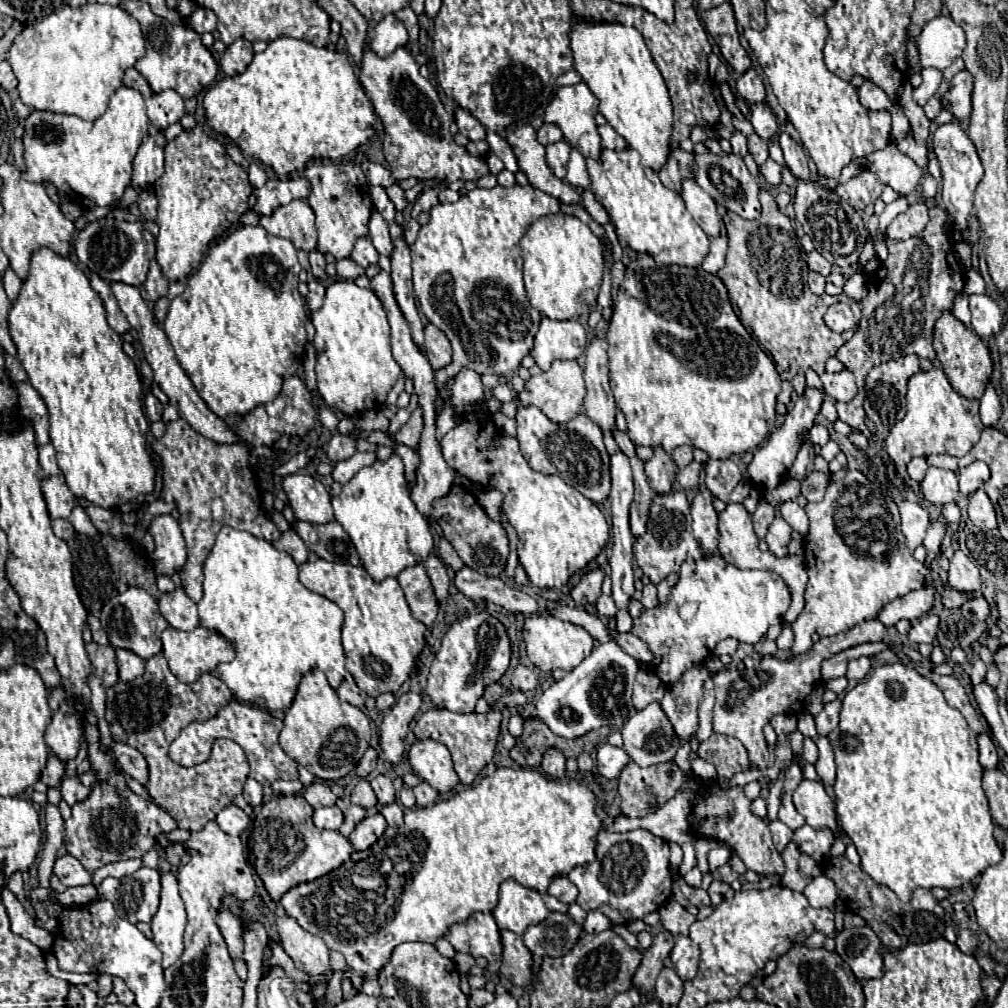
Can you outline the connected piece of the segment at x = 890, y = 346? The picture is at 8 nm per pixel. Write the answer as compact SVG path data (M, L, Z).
M933 206L929 208L929 224L923 232L905 242L887 240L889 256L873 274L867 286L869 294L859 302L859 308L863 312L859 330L837 350L835 358L855 374L859 386L859 392L853 400L836 403L839 420L860 430L868 439L872 434L865 425L865 376L873 366L907 354L935 360L935 350L931 346L933 324L945 310L951 310L955 296L963 292L963 272L955 260L949 226L951 224L947 212Z

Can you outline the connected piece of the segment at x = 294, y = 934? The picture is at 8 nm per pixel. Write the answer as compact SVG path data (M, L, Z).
M277 916L275 926L281 938L281 944L285 952L293 958L295 966L311 976L311 984L317 984L323 976L323 972L329 970L329 948L319 936L313 936L311 932L305 932L293 920L293 916Z

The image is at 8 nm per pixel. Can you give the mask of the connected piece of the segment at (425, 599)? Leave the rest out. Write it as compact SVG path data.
M423 564L405 568L397 576L397 580L405 592L405 598L407 598L407 604L411 608L413 616L417 620L421 620L425 626L431 626L439 612L439 600L433 592L431 580L429 580Z

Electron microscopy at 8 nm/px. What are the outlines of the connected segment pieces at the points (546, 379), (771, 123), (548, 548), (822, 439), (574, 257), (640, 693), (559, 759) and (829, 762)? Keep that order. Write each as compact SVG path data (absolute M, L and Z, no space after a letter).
M555 360L551 368L539 376L531 376L525 384L519 400L523 406L537 406L549 420L553 422L569 422L573 416L581 412L585 398L585 384L583 384L583 370L575 360Z
M755 104L753 112L751 112L751 124L763 140L771 140L779 128L775 114L771 112L771 108L767 104Z
M461 370L453 382L451 392L453 392L451 406L455 410L455 414L459 416L459 424L453 430L449 430L441 440L445 462L455 472L481 484L485 490L499 490L505 496L503 504L501 504L501 512L505 514L505 518L517 532L517 538L519 538L517 556L519 556L519 562L525 568L531 584L537 588L565 586L569 576L573 576L577 570L585 568L609 540L609 526L605 522L605 516L591 500L587 500L583 494L579 494L573 486L565 484L559 476L537 472L527 464L527 460L519 452L517 438L505 436L493 424L493 420L487 416L487 412L483 412L481 404L485 402L485 392L483 392L481 376L477 372Z
M815 424L811 430L805 432L805 442L809 442L811 446L825 446L827 440L829 440L829 432L825 426Z
M563 212L539 218L521 238L521 250L523 250L523 260L525 260L523 278L525 278L527 298L531 306L537 308L543 316L551 320L569 320L581 314L589 314L597 306L597 294L599 294L601 276L603 276L601 240L579 218L563 214Z
M641 668L637 672L635 686L633 686L633 706L637 710L641 710L641 708L645 708L647 704L651 704L655 700L661 702L663 694L665 694L665 684L655 674Z
M547 748L547 752L543 754L541 766L551 778L565 778L565 756L561 750Z
M819 736L815 742L817 742L817 748L819 748L819 760L815 762L817 774L819 774L823 784L833 784L833 780L835 780L835 760L833 760L833 748L829 744L829 738Z

